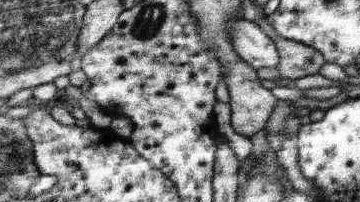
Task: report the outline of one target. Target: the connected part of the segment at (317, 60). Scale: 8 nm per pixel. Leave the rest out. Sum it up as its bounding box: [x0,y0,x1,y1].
[272,35,326,80]

